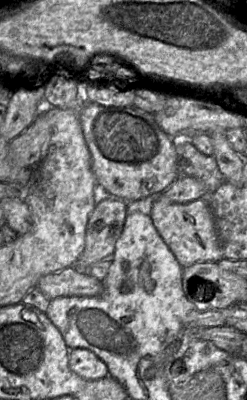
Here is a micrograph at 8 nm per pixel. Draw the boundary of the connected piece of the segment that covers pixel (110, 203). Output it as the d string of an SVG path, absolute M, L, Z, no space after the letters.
M106 194L99 196L89 215L85 248L77 264L80 268L87 270L93 264L114 253L127 214L127 202Z

